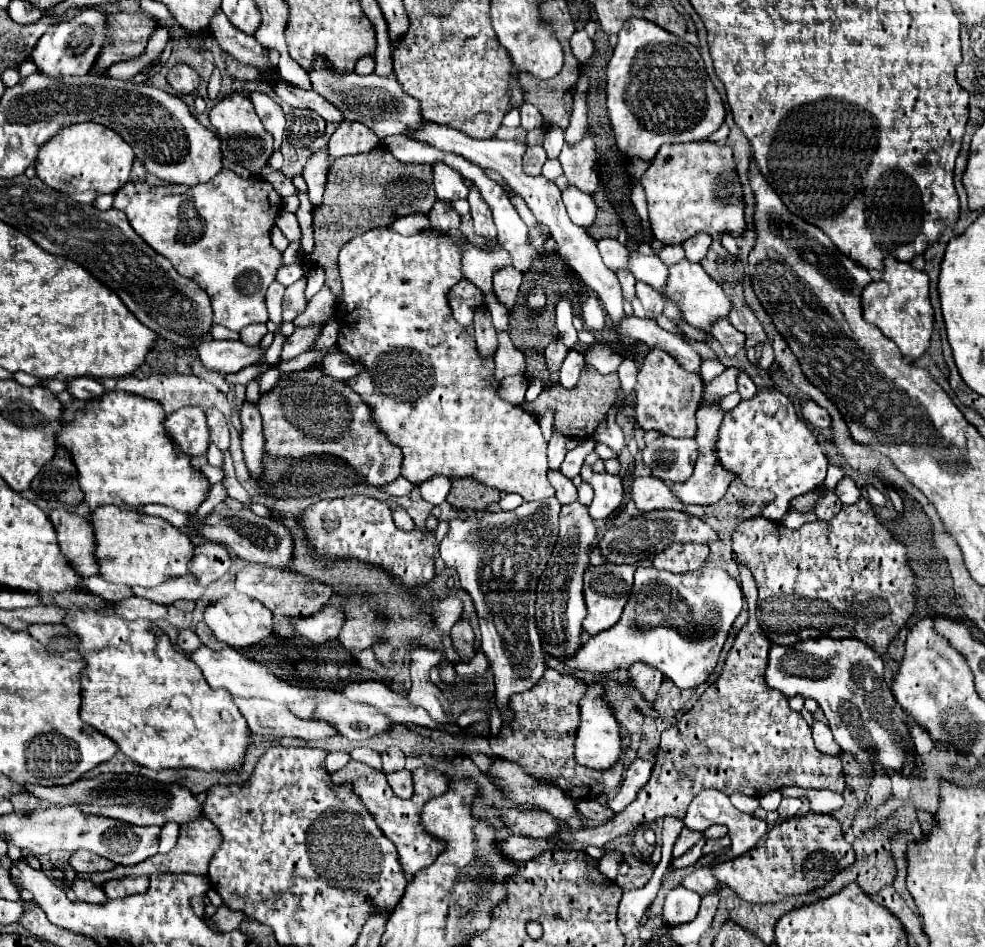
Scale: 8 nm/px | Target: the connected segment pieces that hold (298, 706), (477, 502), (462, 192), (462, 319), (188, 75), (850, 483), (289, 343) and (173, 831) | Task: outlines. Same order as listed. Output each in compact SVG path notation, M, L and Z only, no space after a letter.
M314 699L293 703L291 712L301 719L318 719L316 717L316 703L314 703Z
M454 479L446 501L456 509L484 511L490 503L500 501L500 491L494 491L492 487L486 485L478 485L478 481Z
M434 163L434 191L436 199L440 201L466 199L468 195L468 187L464 185L462 175L444 163Z
M462 279L460 283L456 283L452 287L452 291L448 291L448 303L450 303L454 319L458 323L462 323L464 327L470 327L474 309L476 309L476 305L484 303L484 297L478 287L474 287L470 281Z
M176 63L166 75L166 79L178 93L184 93L184 95L194 93L194 89L200 83L200 75L188 63Z
M844 477L838 485L836 485L836 495L838 495L838 499L842 501L842 503L846 503L846 505L854 505L856 501L858 501L858 497L860 497L860 489L858 489L858 485L854 483L854 479L850 479L850 477Z
M306 327L306 329L294 329L294 333L286 339L282 353L280 353L280 361L290 361L294 357L298 357L300 353L308 351L314 345L316 335L320 333L320 327Z
M166 823L162 827L159 838L159 852L169 852L175 846L178 840L178 831L180 831L178 823Z

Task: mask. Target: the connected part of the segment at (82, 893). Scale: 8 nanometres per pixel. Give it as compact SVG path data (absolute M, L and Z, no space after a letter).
M74 879L72 889L80 901L88 901L88 903L106 903L108 901L106 893L98 885L90 883L90 879Z

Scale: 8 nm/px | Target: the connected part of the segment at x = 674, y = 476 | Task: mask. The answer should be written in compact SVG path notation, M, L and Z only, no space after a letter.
M658 437L644 447L644 463L662 481L684 483L694 469L698 447L694 439Z

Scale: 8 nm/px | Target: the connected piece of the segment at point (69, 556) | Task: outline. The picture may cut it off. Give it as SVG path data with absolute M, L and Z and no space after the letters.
M52 511L50 521L58 535L58 545L70 567L80 577L98 575L94 559L94 531L86 517L70 511Z

